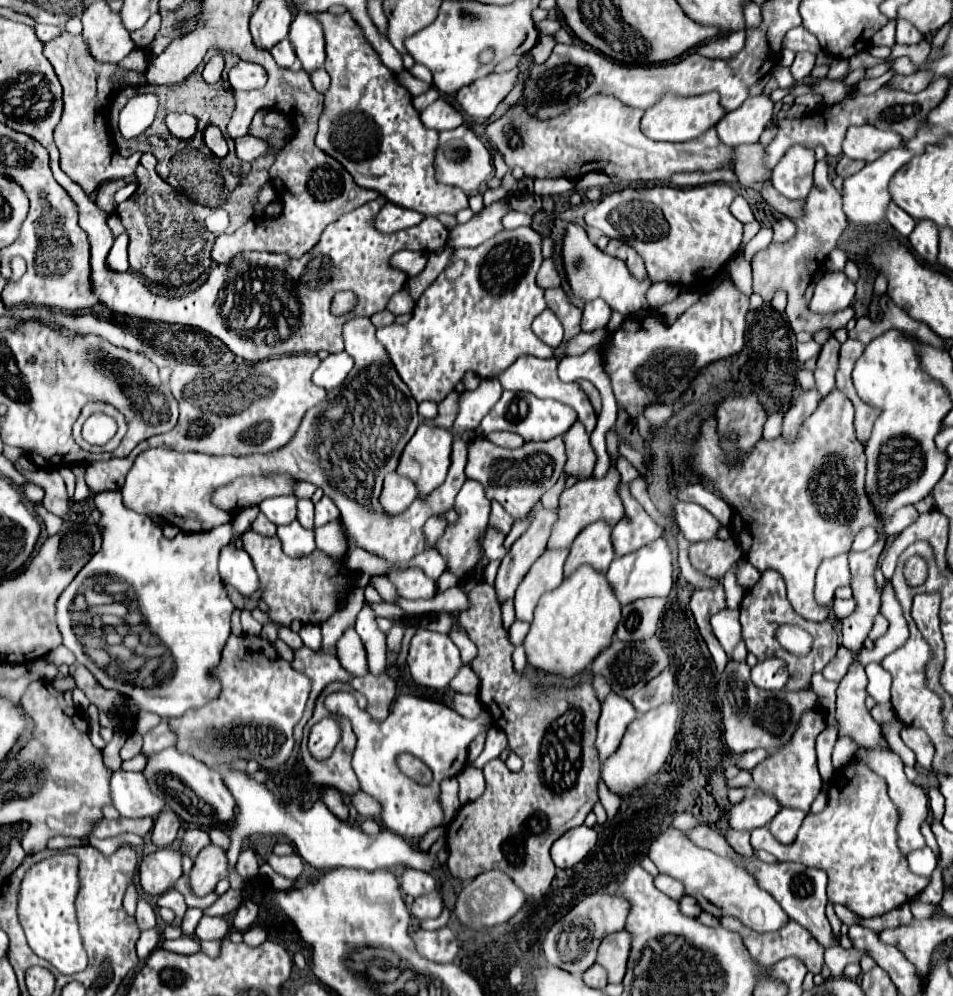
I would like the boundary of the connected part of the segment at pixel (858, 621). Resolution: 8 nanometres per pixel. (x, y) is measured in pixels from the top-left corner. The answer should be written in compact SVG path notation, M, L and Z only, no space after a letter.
M878 532L878 536L880 538L872 548L868 548L864 552L850 552L850 574L852 574L850 588L852 588L854 600L856 600L856 610L842 620L842 646L852 650L852 652L860 652L862 650L864 640L868 638L868 632L870 632L870 628L874 624L874 618L880 612L880 590L876 586L874 572L878 568L878 558L880 558L880 554L882 554L882 550L886 546L886 538L888 536L884 532Z

